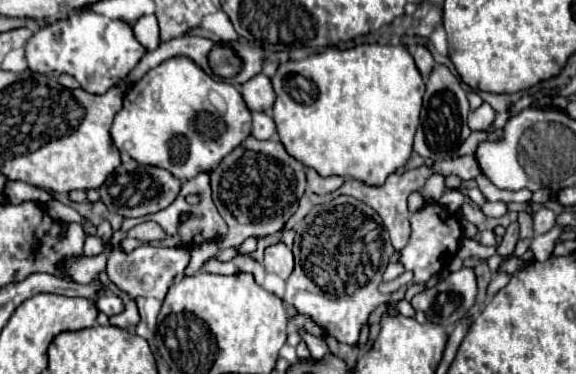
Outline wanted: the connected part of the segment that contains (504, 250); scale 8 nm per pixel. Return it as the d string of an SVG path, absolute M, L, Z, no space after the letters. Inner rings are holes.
M511 222L507 226L507 230L505 230L505 236L503 236L501 244L497 246L497 254L501 254L501 256L513 254L513 248L515 248L517 240L519 240L519 224L517 222Z

